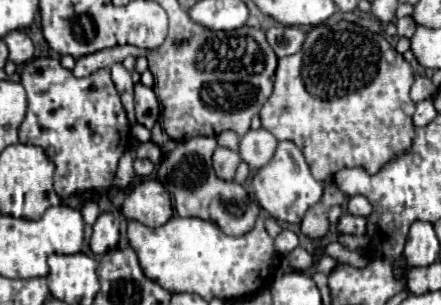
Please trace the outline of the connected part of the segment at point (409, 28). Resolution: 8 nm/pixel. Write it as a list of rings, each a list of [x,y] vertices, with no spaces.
[[[406,16],[406,18],[400,18],[396,22],[396,28],[398,28],[398,36],[412,36],[416,30],[416,24],[410,16]]]

